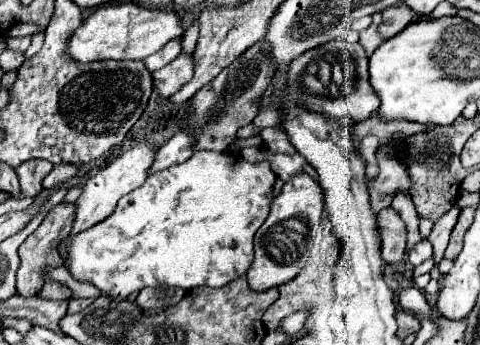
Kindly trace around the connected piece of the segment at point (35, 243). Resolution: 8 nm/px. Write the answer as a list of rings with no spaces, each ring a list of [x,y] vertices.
[[[59,203],[55,205],[47,215],[45,219],[41,221],[41,225],[37,227],[37,231],[33,231],[25,243],[19,247],[19,257],[21,257],[21,265],[19,265],[19,271],[17,271],[17,293],[23,295],[23,297],[33,297],[41,287],[43,287],[43,277],[41,277],[41,269],[43,267],[59,267],[59,259],[55,257],[57,251],[57,243],[73,229],[73,215],[77,211],[77,205],[75,203]]]

